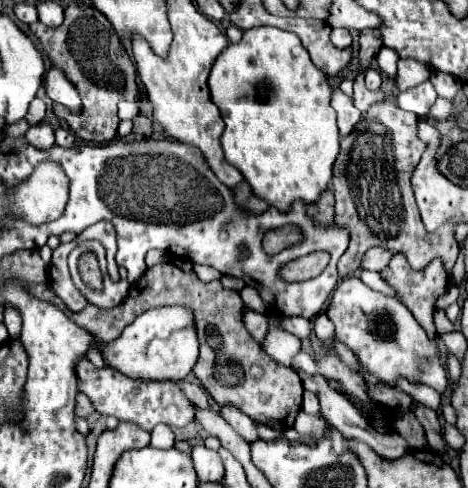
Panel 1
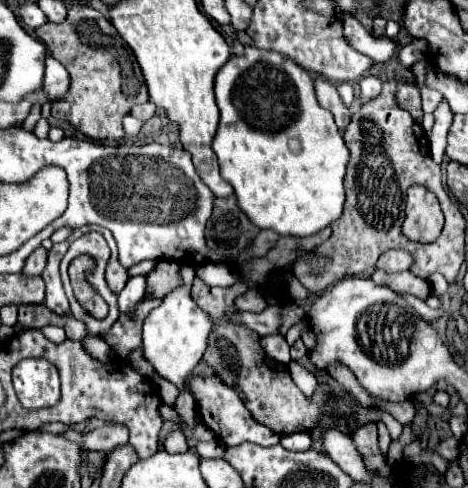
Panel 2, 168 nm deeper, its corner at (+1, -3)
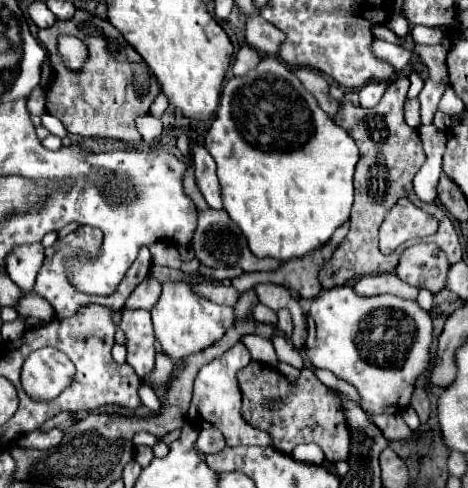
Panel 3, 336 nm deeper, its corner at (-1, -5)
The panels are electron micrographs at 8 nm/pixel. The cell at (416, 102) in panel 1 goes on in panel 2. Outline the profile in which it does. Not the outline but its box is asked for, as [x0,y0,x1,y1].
[420,87,442,113]

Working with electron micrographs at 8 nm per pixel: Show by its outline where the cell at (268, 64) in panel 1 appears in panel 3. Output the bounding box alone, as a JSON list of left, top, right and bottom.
[204,57,358,261]

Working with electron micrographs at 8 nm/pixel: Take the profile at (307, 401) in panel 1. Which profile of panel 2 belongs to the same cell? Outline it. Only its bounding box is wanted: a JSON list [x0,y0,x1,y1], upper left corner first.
[288,361,318,395]

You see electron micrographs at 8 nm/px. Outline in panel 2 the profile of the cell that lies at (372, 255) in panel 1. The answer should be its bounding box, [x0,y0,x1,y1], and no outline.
[376,249,414,273]

